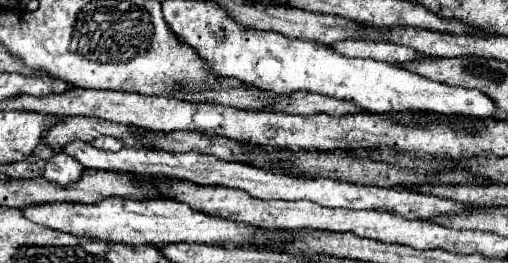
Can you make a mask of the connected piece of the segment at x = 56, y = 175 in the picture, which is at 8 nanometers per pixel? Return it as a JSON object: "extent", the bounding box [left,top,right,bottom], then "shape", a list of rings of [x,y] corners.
{"extent":[44,153,84,185],"shape":[[[56,153],[48,163],[46,163],[46,169],[44,169],[44,177],[48,181],[56,181],[58,185],[70,185],[72,181],[76,181],[80,177],[80,173],[84,171],[84,167],[74,159],[70,157],[68,153]]]}

